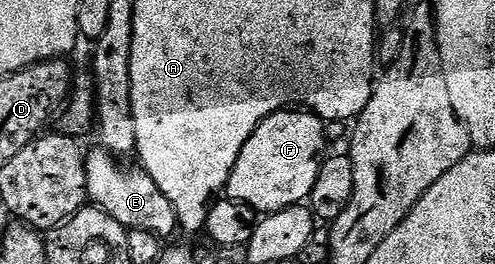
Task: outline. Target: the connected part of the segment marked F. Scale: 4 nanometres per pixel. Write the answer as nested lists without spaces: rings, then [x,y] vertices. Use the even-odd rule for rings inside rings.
[[[286,109],[267,117],[255,129],[255,133],[251,133],[247,145],[243,145],[239,153],[239,161],[235,161],[235,169],[231,173],[227,188],[228,198],[251,205],[259,213],[276,212],[304,204],[315,189],[315,181],[319,177],[323,162],[321,150],[325,147],[325,127],[326,120],[308,109]]]

